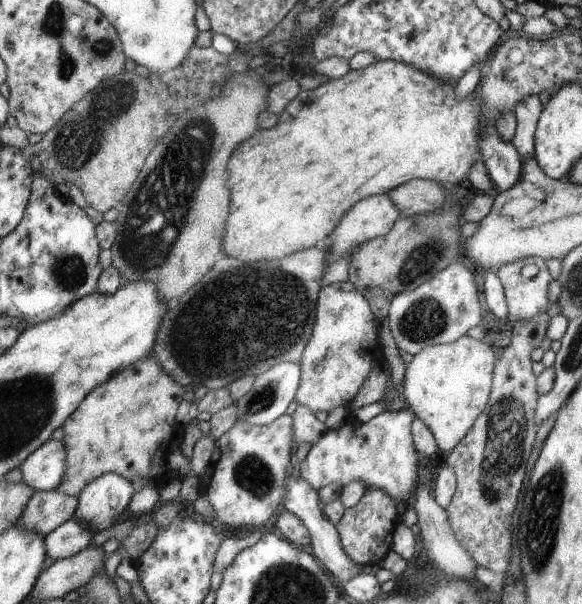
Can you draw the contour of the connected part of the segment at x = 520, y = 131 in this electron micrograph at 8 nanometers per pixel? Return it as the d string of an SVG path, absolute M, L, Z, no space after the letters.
M533 94L525 96L515 106L513 112L515 133L510 141L520 156L530 157L530 154L533 154L532 148L535 148L535 144L532 144L532 136L534 136L534 126L536 126L536 120L539 120L538 114L542 108L538 95Z

